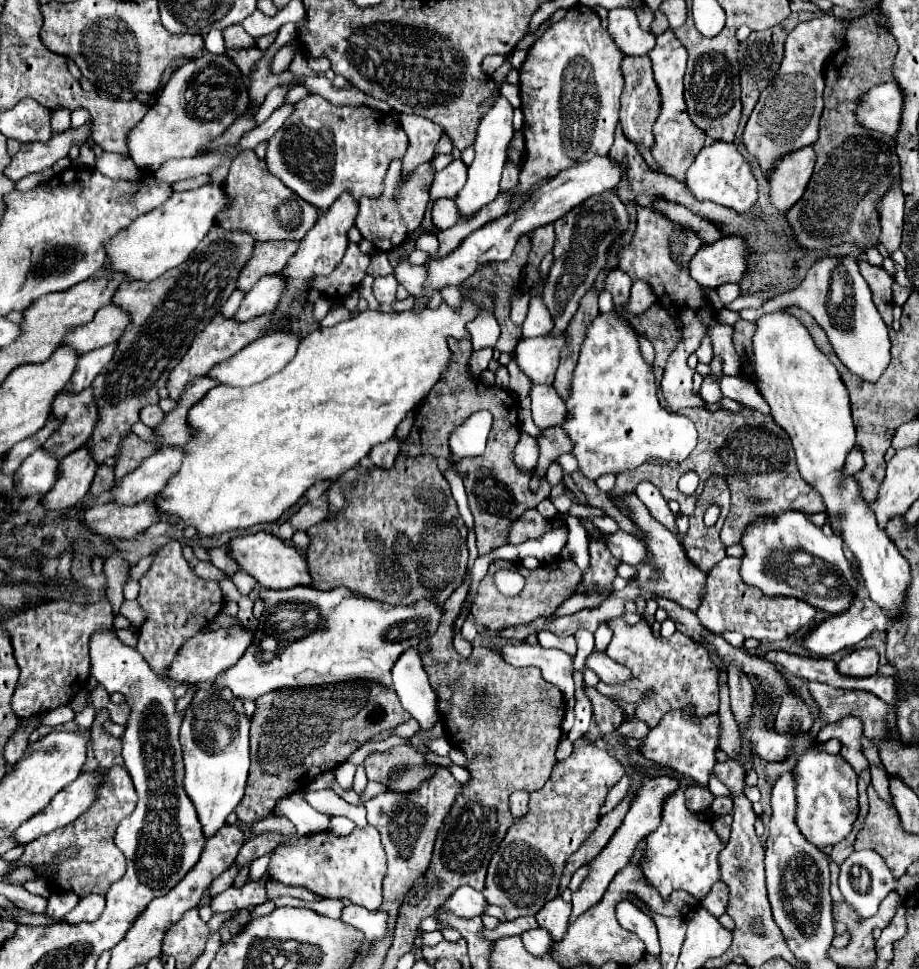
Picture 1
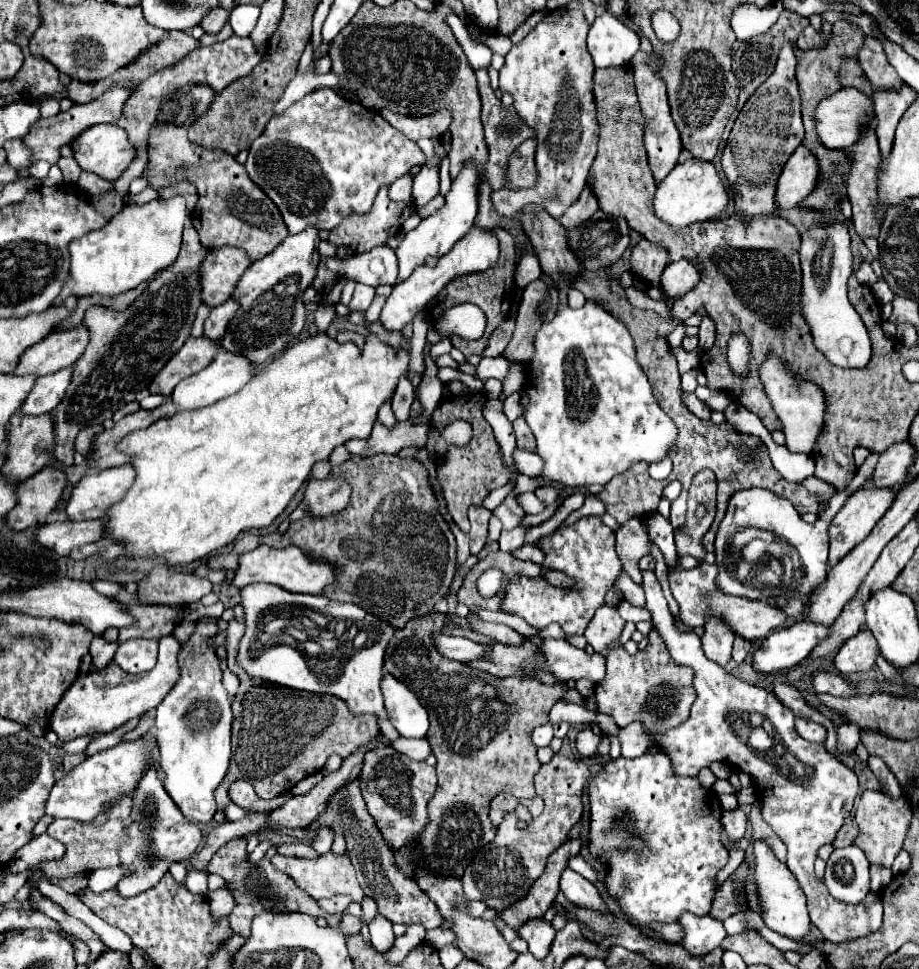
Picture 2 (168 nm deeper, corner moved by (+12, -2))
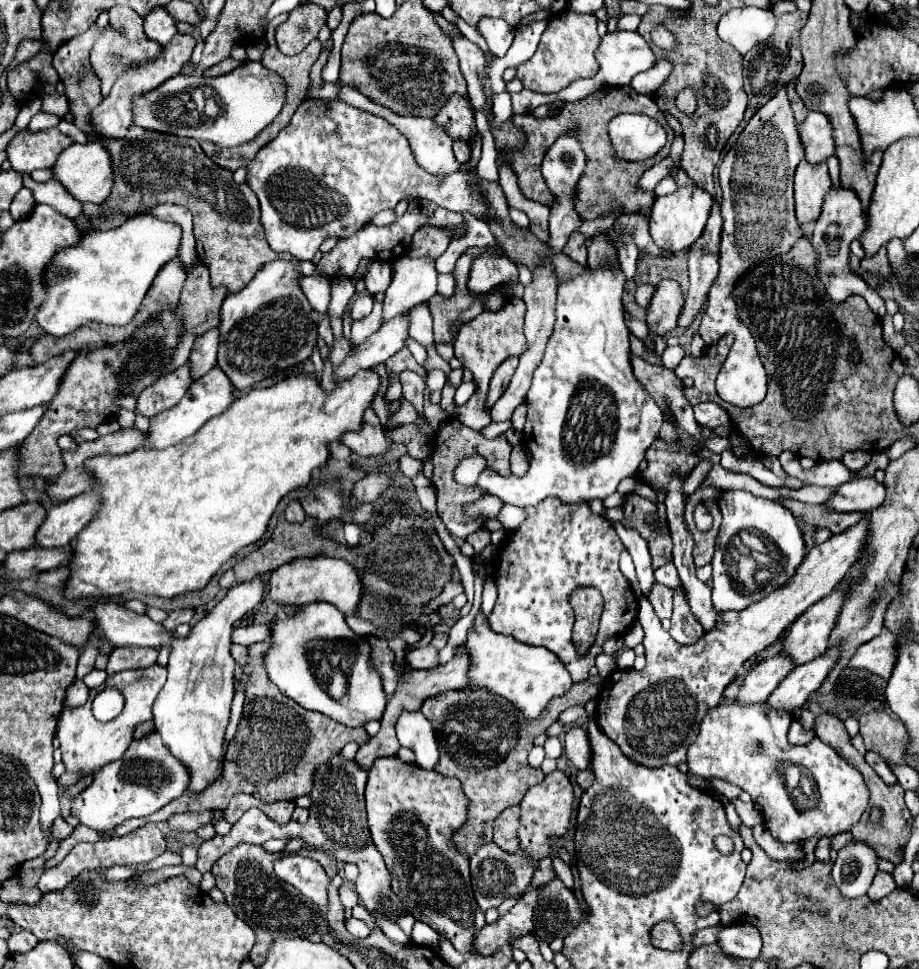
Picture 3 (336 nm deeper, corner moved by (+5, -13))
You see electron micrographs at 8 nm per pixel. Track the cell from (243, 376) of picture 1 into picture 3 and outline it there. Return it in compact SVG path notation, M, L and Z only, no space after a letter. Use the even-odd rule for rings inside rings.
M218 366L212 368L208 374L204 374L204 378L198 378L198 380L192 382L192 386L188 388L188 392L184 394L184 398L182 398L176 406L172 406L172 408L168 408L168 410L164 410L164 412L160 412L160 414L156 414L156 416L150 418L150 428L148 428L148 432L146 432L146 442L142 444L142 448L162 450L162 448L174 446L174 444L182 442L184 438L192 436L192 434L198 432L198 430L200 430L200 428L202 428L210 418L222 414L222 412L232 404L232 390L234 390L234 388L232 388L232 382L228 380L228 376L226 376Z

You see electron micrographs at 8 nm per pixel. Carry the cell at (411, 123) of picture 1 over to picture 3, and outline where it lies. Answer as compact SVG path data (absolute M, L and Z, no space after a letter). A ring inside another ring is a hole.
M452 94L444 108L436 116L436 124L440 124L450 138L470 140L478 128L474 124L474 108L470 104L470 98L462 94Z

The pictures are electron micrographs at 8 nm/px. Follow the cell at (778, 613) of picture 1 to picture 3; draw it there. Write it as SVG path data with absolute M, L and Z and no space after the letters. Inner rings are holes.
M674 590L674 614L672 614L670 622L672 622L670 636L678 644L690 646L690 644L698 642L698 638L704 634L704 628L700 626L700 622L696 622L696 618L688 610L686 594L680 590Z

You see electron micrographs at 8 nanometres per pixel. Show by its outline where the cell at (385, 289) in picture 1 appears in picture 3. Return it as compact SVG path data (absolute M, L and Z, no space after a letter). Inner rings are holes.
M358 296L356 302L352 304L352 320L362 320L366 318L370 312L372 312L372 304L374 304L374 298L372 296Z

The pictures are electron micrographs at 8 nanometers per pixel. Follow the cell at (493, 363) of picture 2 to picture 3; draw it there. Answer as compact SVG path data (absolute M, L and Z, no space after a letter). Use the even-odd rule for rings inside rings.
M462 382L462 384L458 386L456 394L454 394L454 404L456 404L456 406L462 406L462 404L474 394L474 390L476 390L474 382Z

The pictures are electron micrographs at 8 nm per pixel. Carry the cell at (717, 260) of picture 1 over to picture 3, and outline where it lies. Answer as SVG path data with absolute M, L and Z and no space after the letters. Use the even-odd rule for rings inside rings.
M662 280L656 286L656 292L652 296L652 302L650 302L648 314L646 314L648 338L642 340L646 350L654 352L654 338L666 336L672 328L676 328L682 304L684 304L684 300L682 300L678 282Z

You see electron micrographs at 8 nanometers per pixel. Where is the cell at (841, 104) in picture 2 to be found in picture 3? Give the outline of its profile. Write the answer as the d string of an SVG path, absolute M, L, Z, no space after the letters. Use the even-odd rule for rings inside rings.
M810 112L802 124L798 124L800 142L804 142L804 158L810 164L824 162L834 154L830 120L820 112Z

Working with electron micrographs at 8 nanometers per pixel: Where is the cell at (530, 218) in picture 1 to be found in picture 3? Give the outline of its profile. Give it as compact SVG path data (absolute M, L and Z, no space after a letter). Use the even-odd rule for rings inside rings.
M408 314L394 318L380 326L366 342L354 346L346 360L334 368L334 380L342 382L352 378L360 368L368 370L376 364L384 364L390 356L404 348L404 338L408 336Z

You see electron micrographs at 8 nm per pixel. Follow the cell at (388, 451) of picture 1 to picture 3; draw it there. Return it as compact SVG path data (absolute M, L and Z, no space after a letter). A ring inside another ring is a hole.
M372 406L368 412L364 412L364 426L358 432L344 432L342 442L360 456L382 454L388 450L388 444L390 444Z

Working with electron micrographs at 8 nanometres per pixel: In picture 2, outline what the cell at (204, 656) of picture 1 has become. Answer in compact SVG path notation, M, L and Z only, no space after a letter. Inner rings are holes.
M169 635L161 637L159 659L151 671L145 671L141 675L129 675L123 673L115 661L111 661L101 671L91 671L87 675L81 675L69 687L69 691L65 691L61 703L55 707L55 713L51 717L51 729L59 735L59 739L71 741L83 735L113 731L123 723L127 723L129 719L149 713L161 703L161 699L165 699L165 695L173 689L173 683L177 683L177 679L181 677L181 669L177 663L179 651L181 643Z

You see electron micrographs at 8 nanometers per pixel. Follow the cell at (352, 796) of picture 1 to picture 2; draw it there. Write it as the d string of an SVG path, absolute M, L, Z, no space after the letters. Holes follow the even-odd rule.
M321 772L310 775L309 777L297 783L297 785L291 789L291 793L295 796L303 795L310 791L316 784L318 784L323 777L324 776Z

